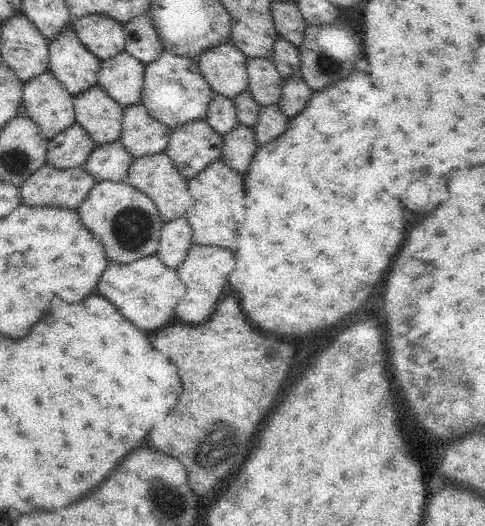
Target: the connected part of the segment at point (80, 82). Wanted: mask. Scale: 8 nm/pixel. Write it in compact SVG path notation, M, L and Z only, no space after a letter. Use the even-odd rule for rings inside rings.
M74 23L49 42L49 70L76 97L99 84L102 61L82 44Z

